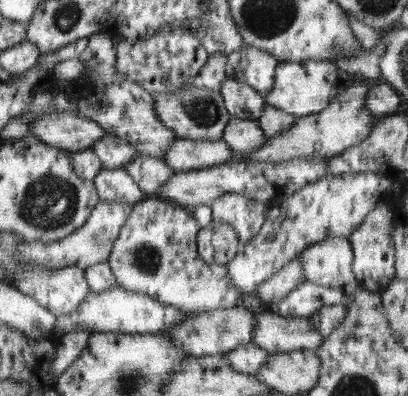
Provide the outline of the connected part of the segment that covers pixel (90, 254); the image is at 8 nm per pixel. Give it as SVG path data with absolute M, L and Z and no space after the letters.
M100 200L86 219L86 222L63 239L43 244L41 242L34 244L28 242L20 243L17 246L19 260L25 262L25 264L49 265L52 269L77 266L82 270L86 270L88 267L98 263L109 262L114 243L119 237L126 219L132 212L133 206L134 204Z

